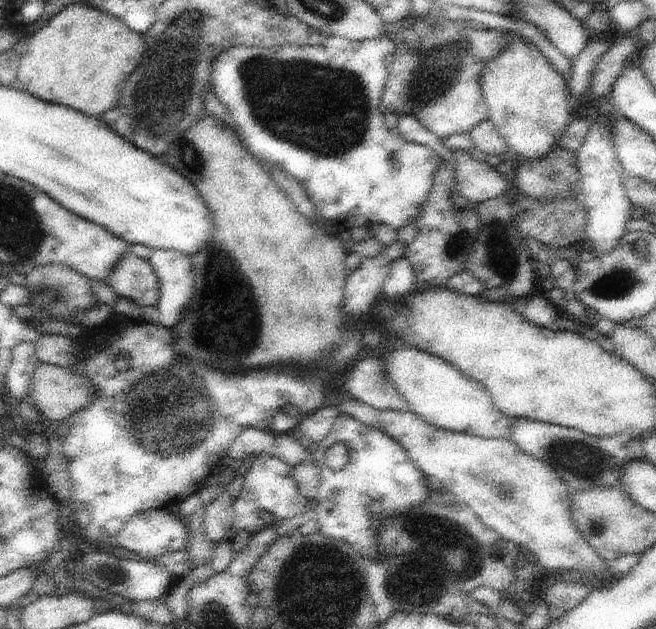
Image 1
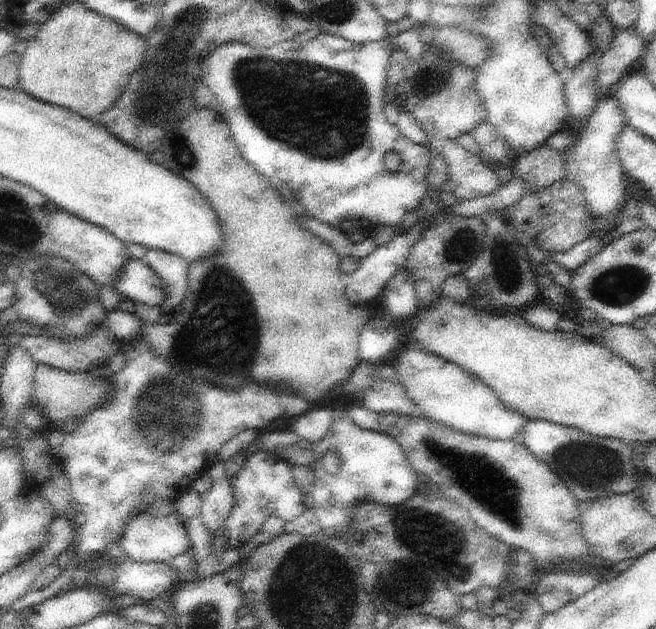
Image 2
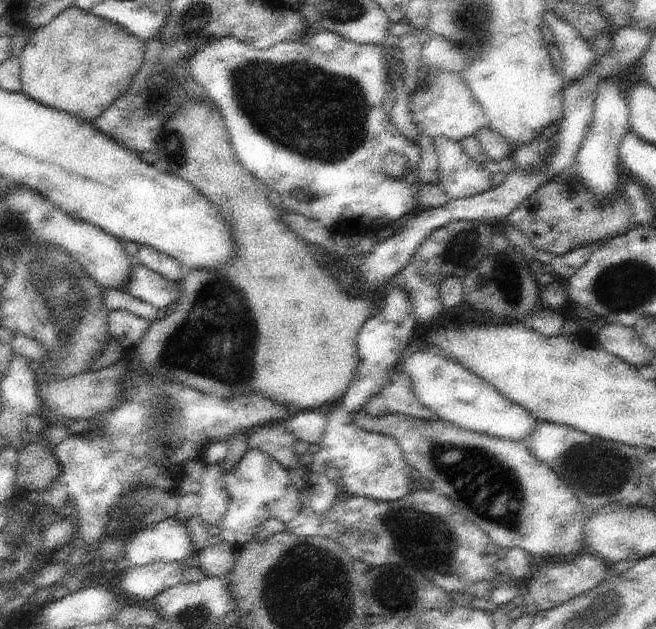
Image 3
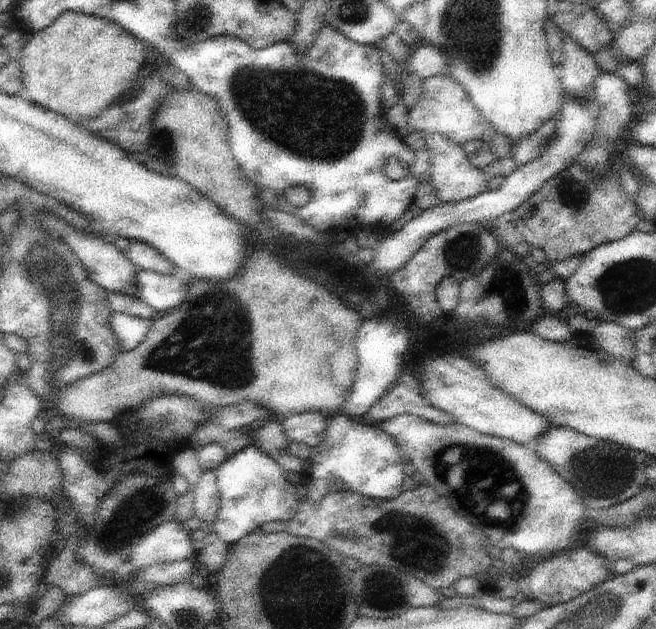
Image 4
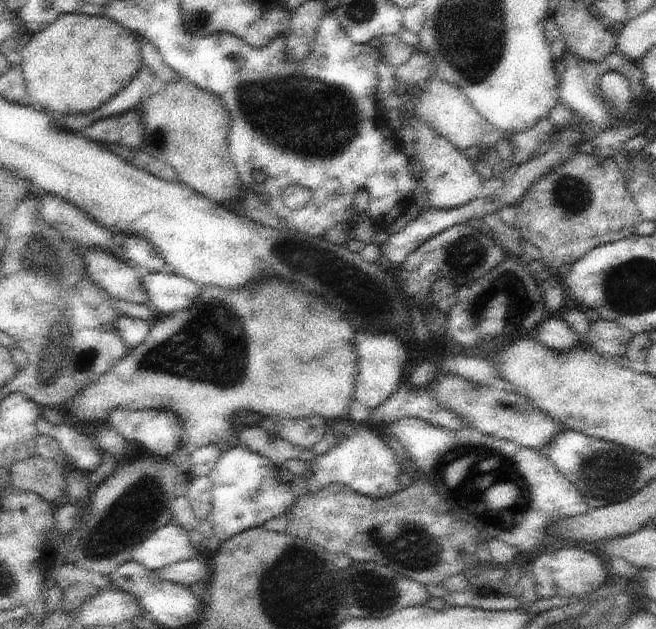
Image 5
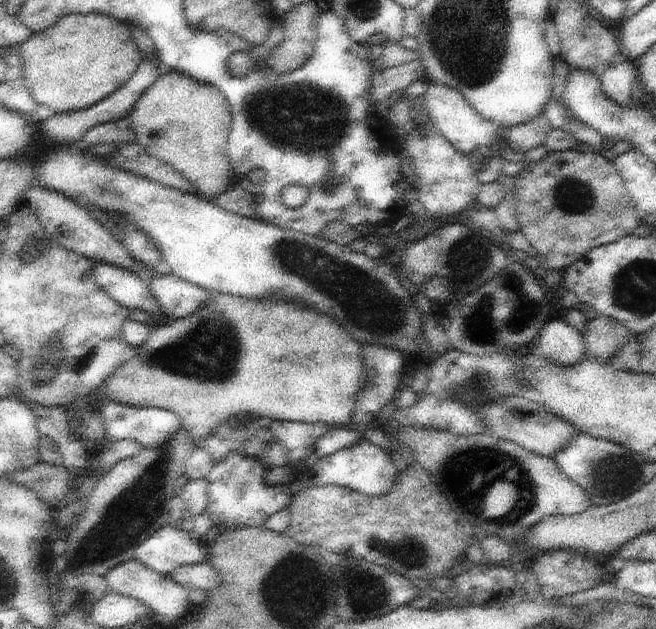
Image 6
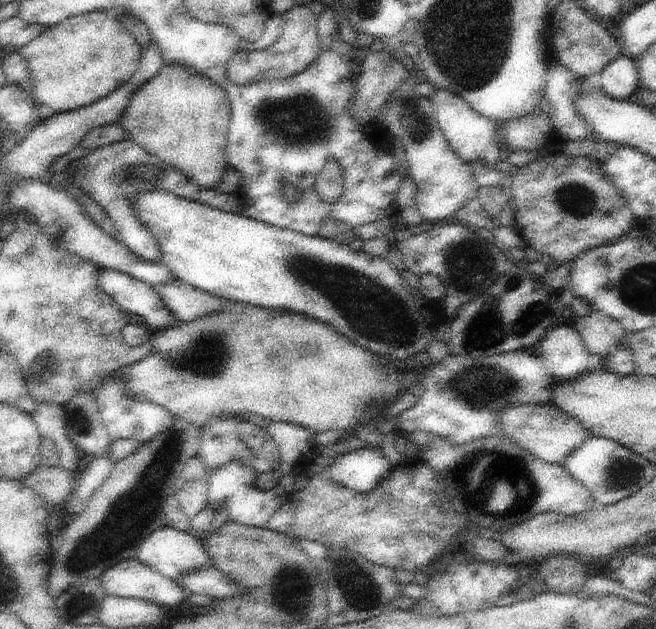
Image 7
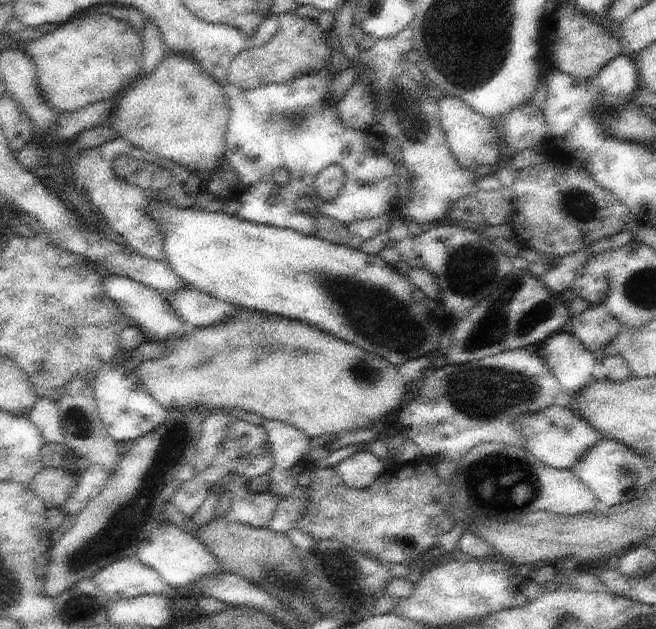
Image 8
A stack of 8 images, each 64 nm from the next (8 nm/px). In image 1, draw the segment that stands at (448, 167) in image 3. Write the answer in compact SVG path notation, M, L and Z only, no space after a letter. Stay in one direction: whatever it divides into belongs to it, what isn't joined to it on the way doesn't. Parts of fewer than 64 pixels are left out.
M464 149L453 151L454 172L458 191L470 203L480 203L514 191L514 183L506 180L497 167L472 158Z

